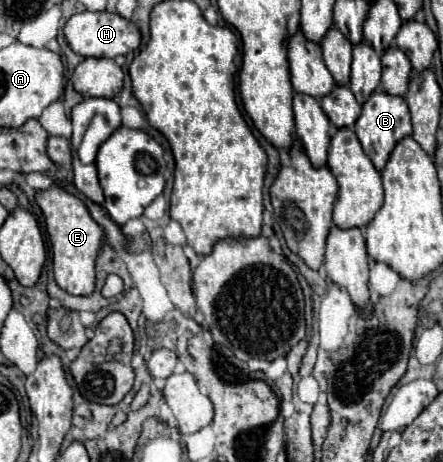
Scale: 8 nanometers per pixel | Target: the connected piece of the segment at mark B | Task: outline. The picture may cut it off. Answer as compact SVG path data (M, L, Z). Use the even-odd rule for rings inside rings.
M373 91L361 107L361 115L355 121L355 133L357 133L357 139L363 145L365 153L373 161L373 165L381 171L383 165L387 163L387 157L393 151L395 143L401 141L403 137L411 135L411 117L409 117L405 99L399 95L389 95L385 91Z

